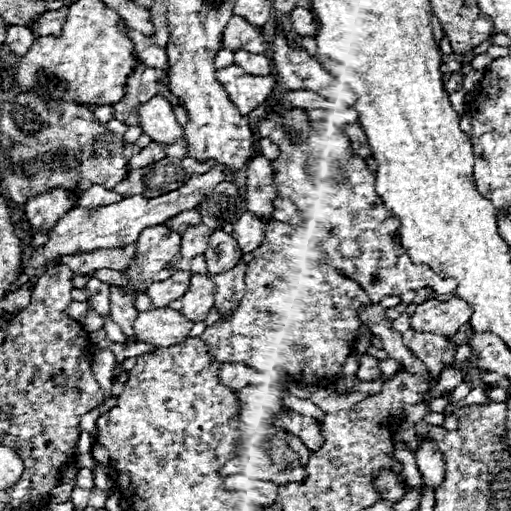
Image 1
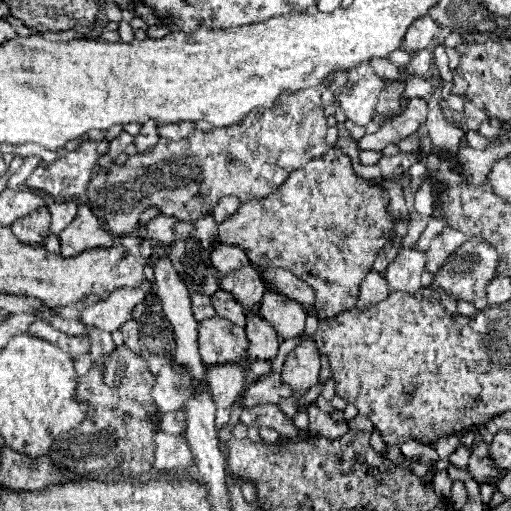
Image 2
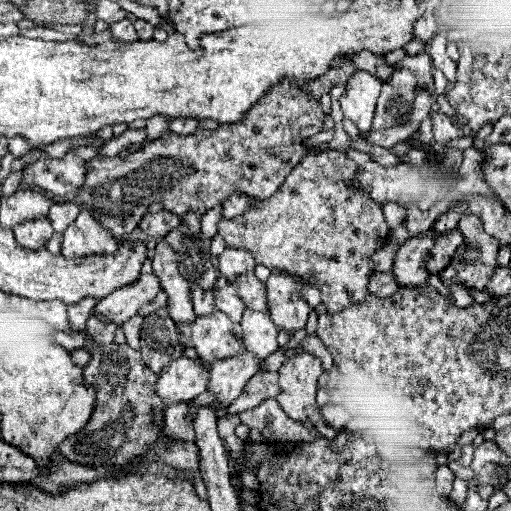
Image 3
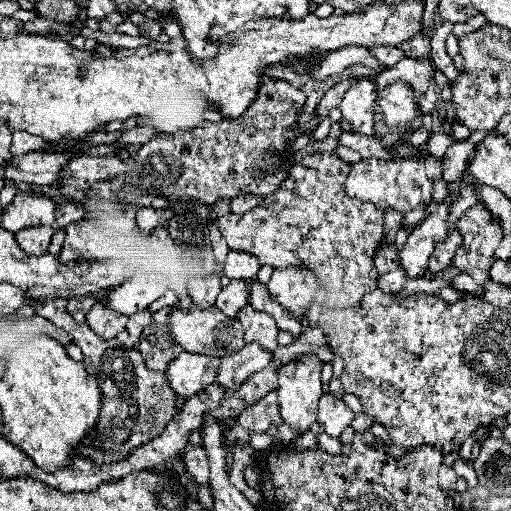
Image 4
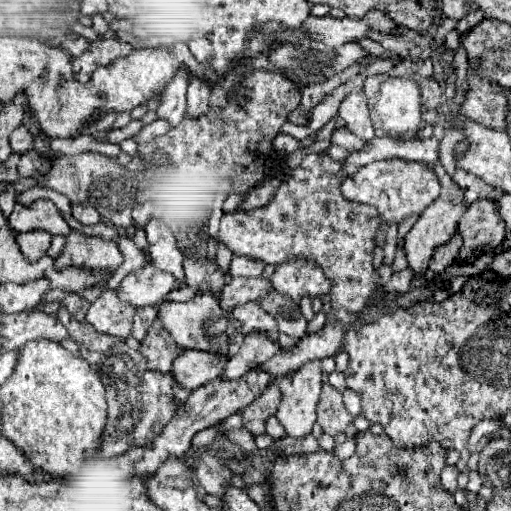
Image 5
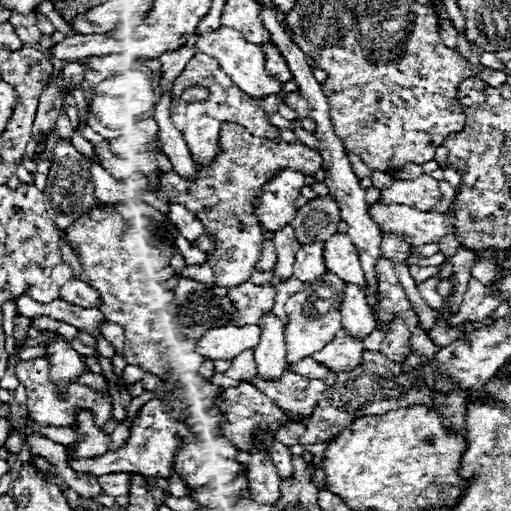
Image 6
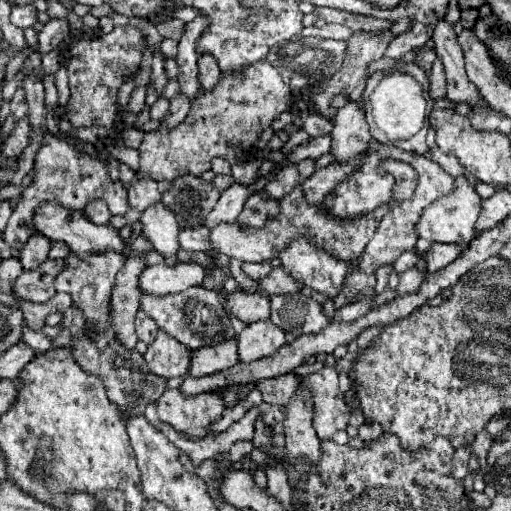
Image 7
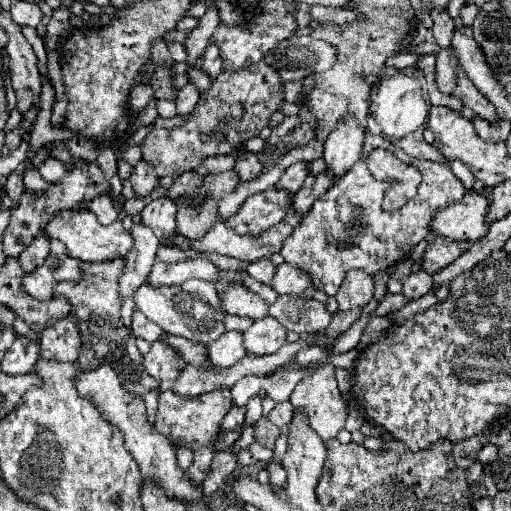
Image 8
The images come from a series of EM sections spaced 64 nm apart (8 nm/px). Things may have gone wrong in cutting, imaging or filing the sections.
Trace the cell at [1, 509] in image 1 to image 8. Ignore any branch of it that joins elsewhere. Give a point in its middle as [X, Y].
[374, 499]

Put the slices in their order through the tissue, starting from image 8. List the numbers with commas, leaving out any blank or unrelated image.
8, 7, 6, 5, 4, 3, 2, 1

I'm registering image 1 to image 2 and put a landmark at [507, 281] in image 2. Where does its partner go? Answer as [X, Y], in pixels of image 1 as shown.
[283, 500]

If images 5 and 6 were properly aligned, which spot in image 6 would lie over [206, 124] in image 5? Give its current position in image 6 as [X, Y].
[120, 296]

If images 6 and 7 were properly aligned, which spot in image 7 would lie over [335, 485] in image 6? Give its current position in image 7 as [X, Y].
[31, 362]

